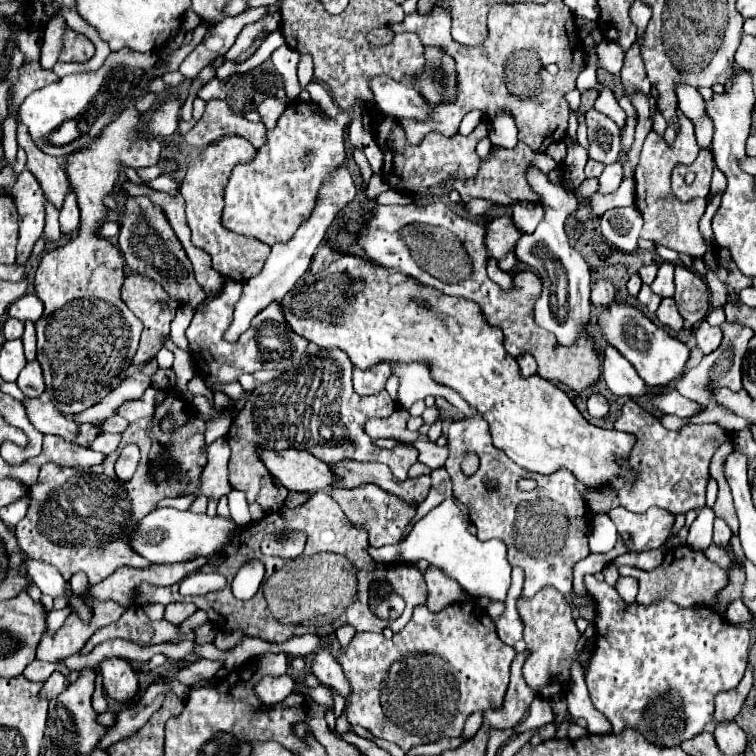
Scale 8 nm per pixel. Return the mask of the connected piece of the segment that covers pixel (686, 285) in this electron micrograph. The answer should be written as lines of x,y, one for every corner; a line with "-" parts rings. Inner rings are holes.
675,265
674,299
681,317
685,319
685,327
693,327
703,321
709,313
709,289
707,283
695,275
685,265

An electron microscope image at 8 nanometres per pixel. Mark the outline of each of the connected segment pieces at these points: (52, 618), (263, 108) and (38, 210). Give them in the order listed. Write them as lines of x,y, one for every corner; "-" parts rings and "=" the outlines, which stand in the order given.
67,605
67,607
63,610
59,610
59,612
47,612
47,635
53,636
62,626
64,620
68,617
69,613
71,613
71,607
=
267,97
263,103
257,105
257,113
259,113
263,125
267,129
273,129
275,123
277,123
277,119
279,119
279,115
283,113
285,107
287,107
287,101
277,99
277,97
=
27,169
17,175
11,195
19,211
19,241
17,241
15,265
25,265
31,255
33,243
43,235
47,199
37,179

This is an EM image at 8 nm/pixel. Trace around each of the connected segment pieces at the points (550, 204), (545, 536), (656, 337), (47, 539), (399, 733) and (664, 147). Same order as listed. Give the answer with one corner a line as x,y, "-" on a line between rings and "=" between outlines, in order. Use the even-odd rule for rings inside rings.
529,165
529,169
525,171
525,177
527,177
531,191
539,197
545,215
533,235
519,237
513,253
519,263
529,265
543,281
543,291
535,303
535,313
533,313
535,323
551,331
561,345
571,345
579,337
579,331
585,325
589,325
589,311
591,311
589,265
571,247
569,237
565,235
565,229
563,229
565,219
577,209
577,197
565,191
561,185
553,185
549,177
533,165
=
479,413
451,423
447,431
447,447
449,457
445,461
445,469
453,481
453,497
469,509
469,519
477,527
479,539
495,537
507,545
509,563
525,571
523,595
533,597
543,587
555,587
559,593
571,597
575,607
581,607
585,603
593,607
593,597
577,597
573,593
573,567
577,561
589,555
589,525
583,519
587,507
581,495
577,493
575,477
567,469
559,469
551,477
543,477
539,473
529,473
523,467
515,465
501,449
493,447
487,421
479,417
-
467,451
477,453
481,459
477,473
473,473
471,477
463,475
461,471
461,459
-
485,475
497,481
495,493
489,493
483,487
-
521,477
535,479
537,487
529,493
519,491
517,481
=
613,301
605,309
601,309
597,323
605,343
615,347
635,367
647,387
663,387
683,373
689,359
689,347
679,339
671,337
665,329
657,327
649,317
641,313
641,309
=
151,419
135,421
121,433
119,449
127,443
137,443
141,449
141,461
135,475
129,481
117,479
113,473
115,459
119,449
107,455
103,465
93,465
87,469
71,469
55,463
47,463
39,471
39,481
31,485
31,501
25,519
15,527
15,537
19,547
31,557
41,559
59,569
59,573
69,581
77,571
87,573
89,583
95,585
111,575
115,569
123,565
131,567
149,567
147,559
139,557
131,551
127,537
135,529
137,521
145,517
149,511
157,507
157,501
165,499
169,493
169,485
159,485
149,477
149,449
151,439
147,437
147,429
153,431
155,439
169,447
171,431
161,431
153,425
=
473,601
449,605
449,609
441,609
439,613
431,613
425,605
419,605
411,621
391,639
383,633
357,633
347,647
331,639
327,651
341,665
351,685
343,709
347,721
367,729
375,739
397,743
403,751
443,737
461,737
465,719
471,713
499,707
509,685
509,667
515,657
515,649
497,637
495,623
=
677,109
679,113
679,133
675,137
673,143
667,143
663,135
659,135
657,131
649,131
643,149
641,149
641,157
635,169
635,203
637,209
643,215
643,229
641,229
641,237
643,239
651,239
657,241
659,245
665,245
673,251
685,253
689,257
703,257
707,251
707,243
699,231
699,219
705,213
705,199
695,199
689,203
681,203
673,193
671,193
671,171
677,163
683,165
691,165
695,161
695,157
699,155
699,149
695,145
695,133
693,133
693,123

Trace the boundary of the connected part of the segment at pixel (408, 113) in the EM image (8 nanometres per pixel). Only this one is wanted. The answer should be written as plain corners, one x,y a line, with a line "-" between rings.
373,77
369,85
375,107
385,115
391,115
395,119
411,117
425,121
433,111
433,107
423,101
413,85
403,85
399,81
393,81
391,77

